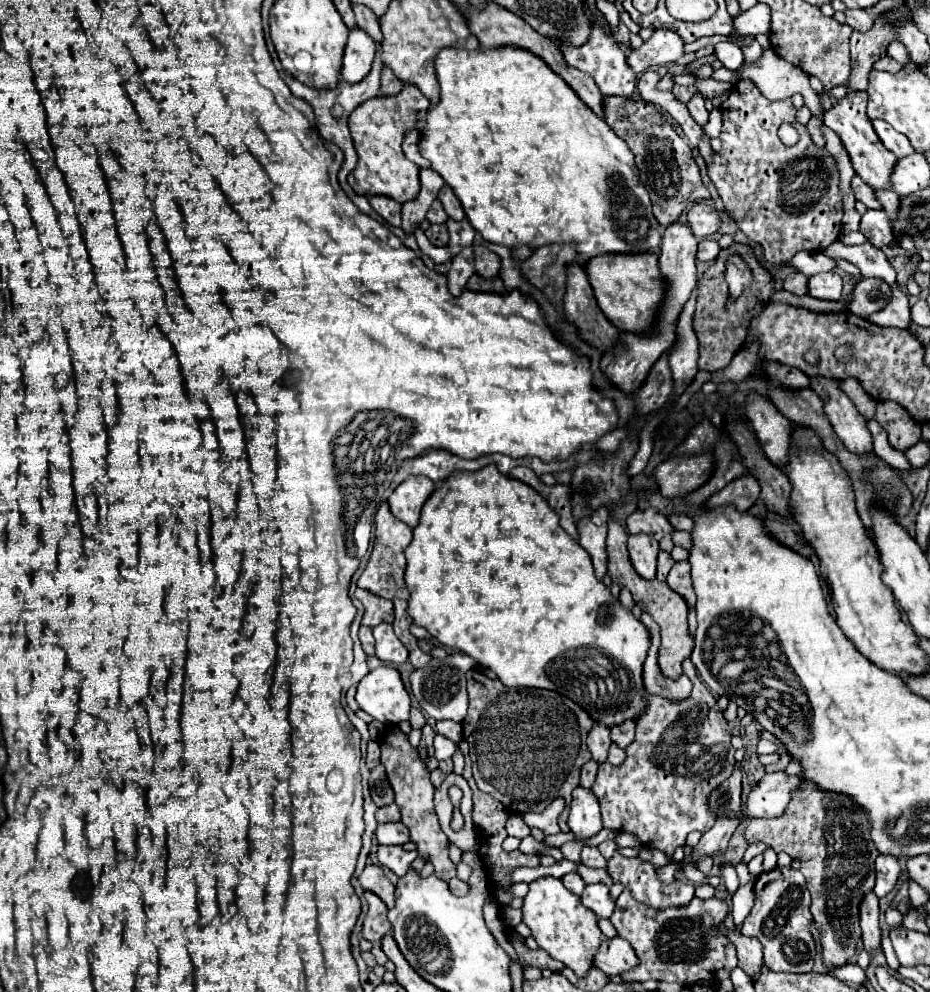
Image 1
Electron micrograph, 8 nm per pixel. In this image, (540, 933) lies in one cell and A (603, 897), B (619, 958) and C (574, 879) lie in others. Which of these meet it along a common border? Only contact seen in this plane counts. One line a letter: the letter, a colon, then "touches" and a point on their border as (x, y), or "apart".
A: touches (587, 908)
B: touches (596, 952)
C: touches (568, 888)

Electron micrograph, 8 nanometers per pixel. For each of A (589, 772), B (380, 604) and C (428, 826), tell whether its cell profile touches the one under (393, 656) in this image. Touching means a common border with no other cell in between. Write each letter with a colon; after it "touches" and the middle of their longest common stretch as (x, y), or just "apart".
A: apart
B: touches (381, 623)
C: apart

